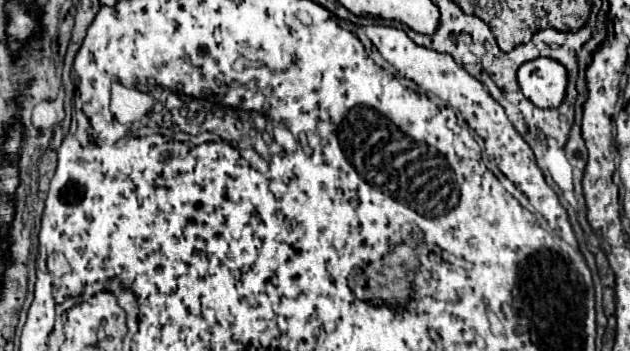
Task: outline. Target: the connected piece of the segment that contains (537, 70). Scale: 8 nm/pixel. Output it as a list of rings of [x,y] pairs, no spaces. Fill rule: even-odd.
[[[549,57],[533,59],[517,71],[517,81],[523,95],[541,109],[557,109],[563,103],[567,79],[567,69]]]

